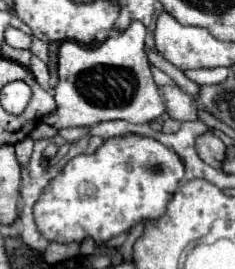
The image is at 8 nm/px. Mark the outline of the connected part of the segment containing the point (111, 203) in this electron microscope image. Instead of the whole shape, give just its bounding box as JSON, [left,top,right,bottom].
[34,135,184,243]

